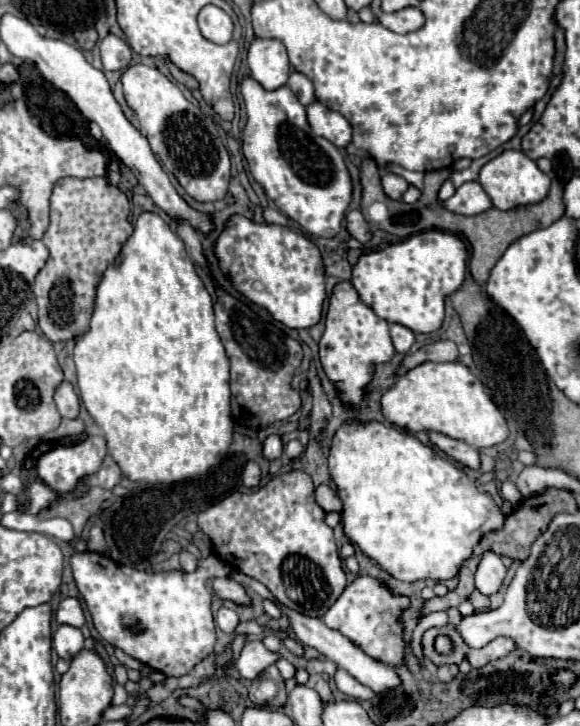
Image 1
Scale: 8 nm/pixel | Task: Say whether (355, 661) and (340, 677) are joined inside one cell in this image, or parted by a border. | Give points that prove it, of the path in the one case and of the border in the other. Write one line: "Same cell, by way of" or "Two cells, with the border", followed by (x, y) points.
Two cells, with the border (340, 668), (355, 677), (359, 683), (370, 687), (375, 693)

